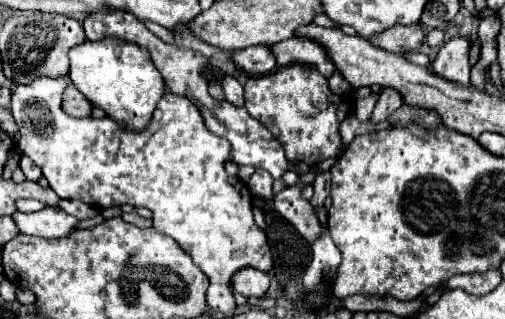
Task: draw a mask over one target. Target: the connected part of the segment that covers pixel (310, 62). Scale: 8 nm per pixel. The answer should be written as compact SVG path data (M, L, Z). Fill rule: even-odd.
M288 38L272 46L272 52L276 54L278 66L288 66L288 64L304 64L320 70L324 76L332 76L336 66L332 66L332 60L328 54L324 54L322 46L316 46L316 42L306 40L306 38Z

